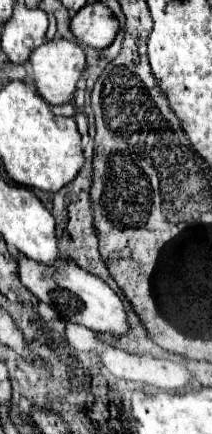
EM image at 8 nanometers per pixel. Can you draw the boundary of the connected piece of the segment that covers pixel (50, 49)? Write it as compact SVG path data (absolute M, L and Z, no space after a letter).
M54 37L52 41L42 43L40 47L36 47L28 59L34 65L34 87L36 93L52 105L62 105L62 103L70 103L74 99L74 91L76 91L76 81L82 77L84 73L84 51L76 45L70 43L62 37Z

